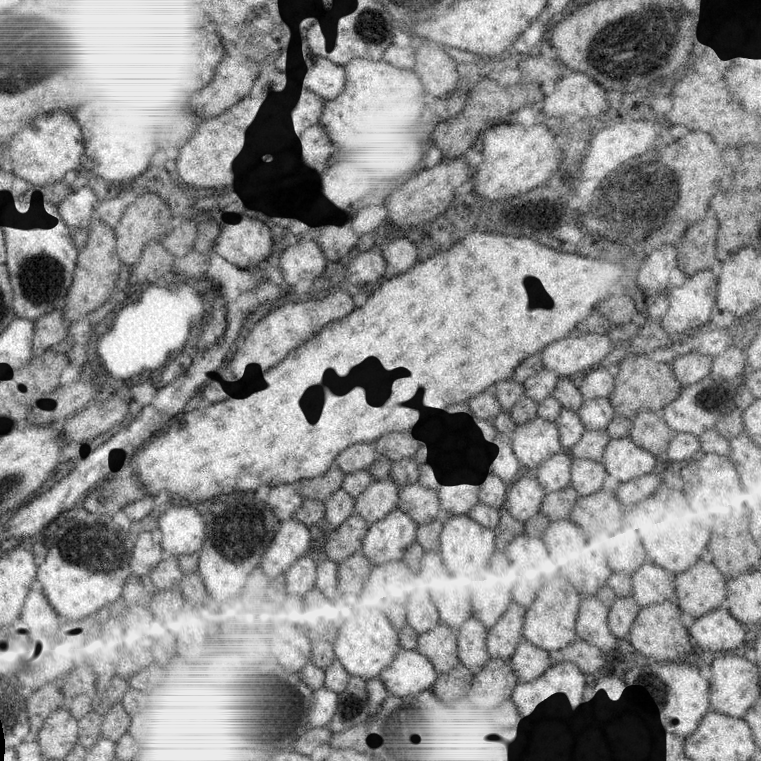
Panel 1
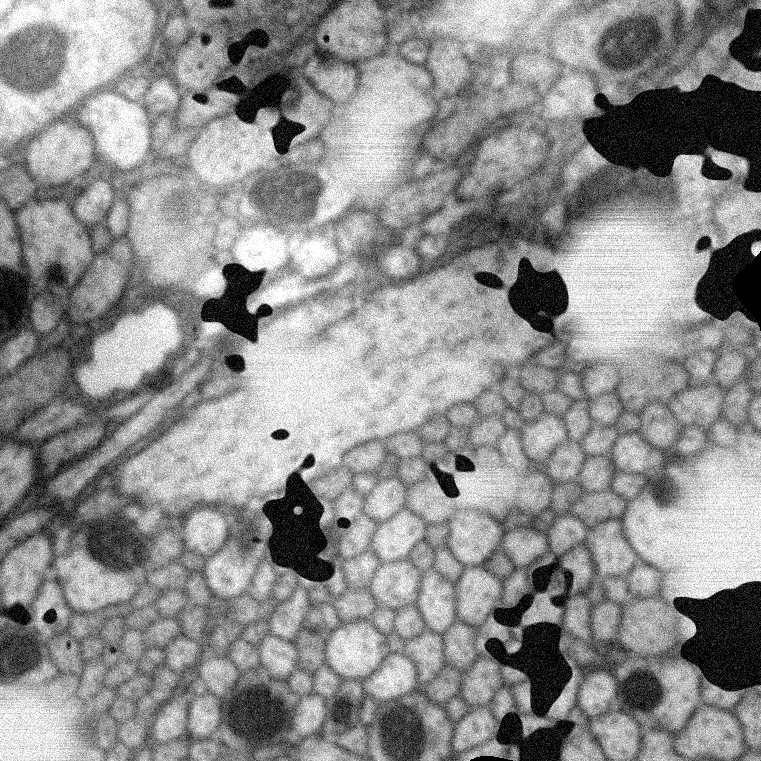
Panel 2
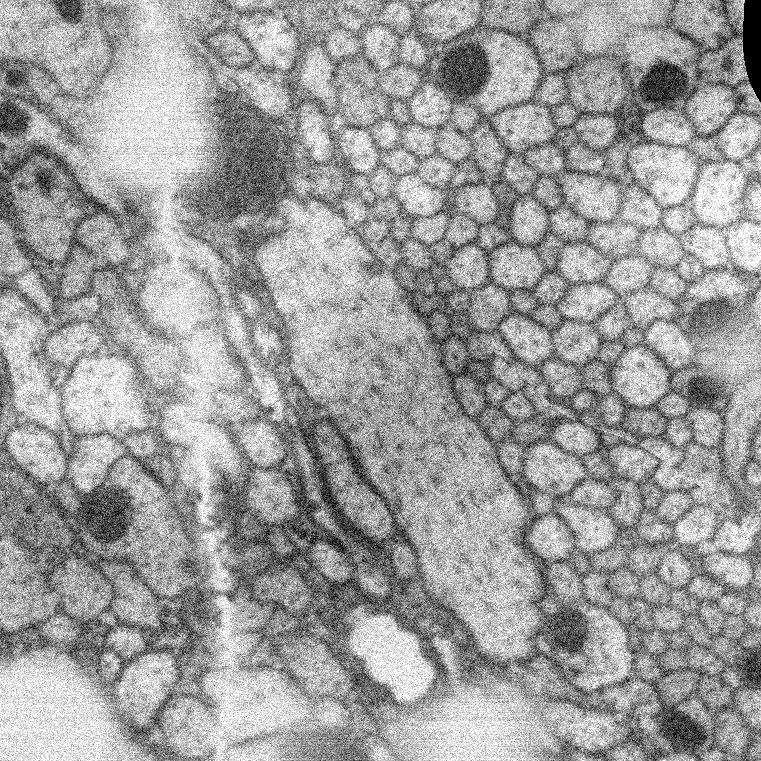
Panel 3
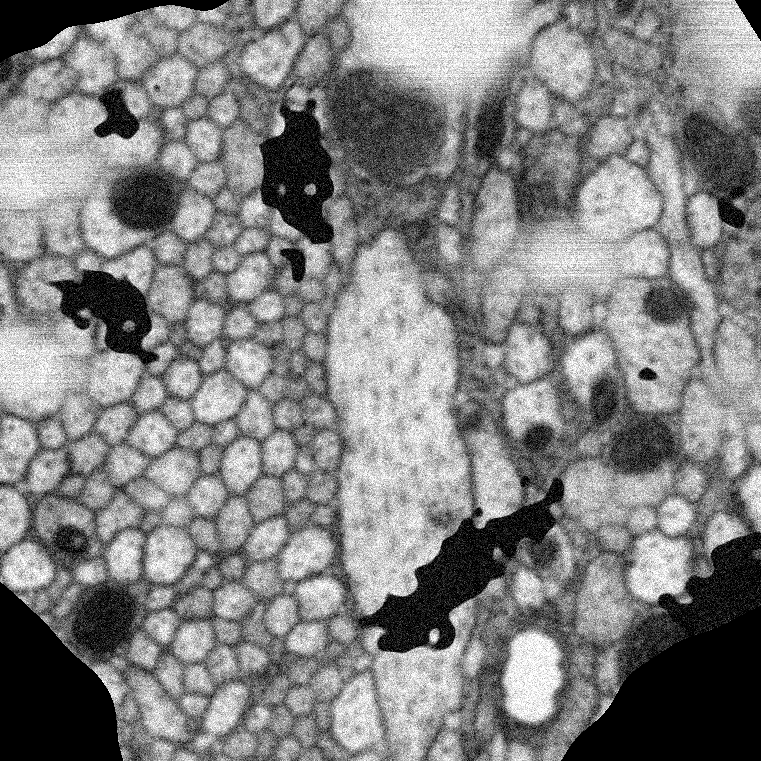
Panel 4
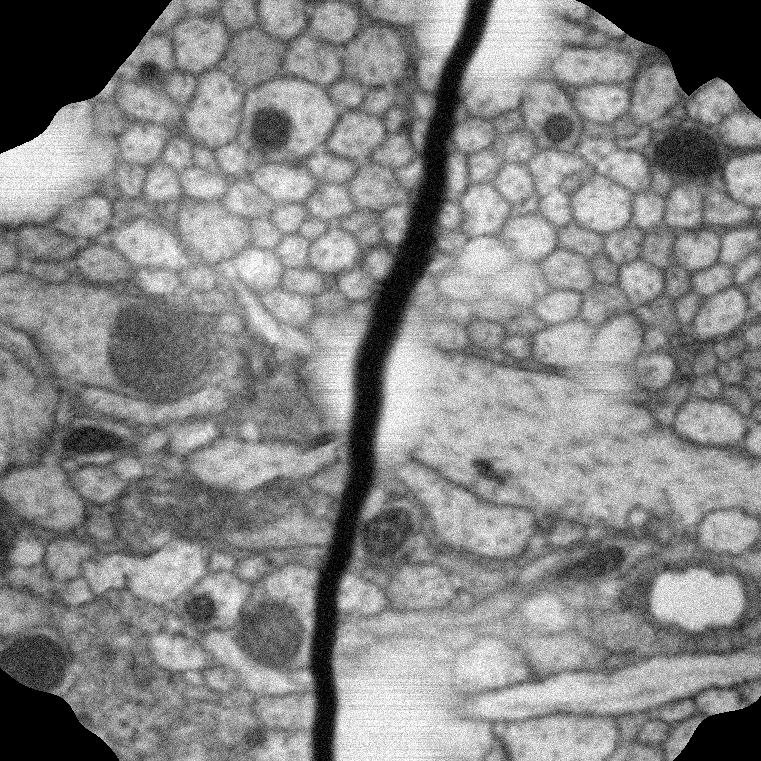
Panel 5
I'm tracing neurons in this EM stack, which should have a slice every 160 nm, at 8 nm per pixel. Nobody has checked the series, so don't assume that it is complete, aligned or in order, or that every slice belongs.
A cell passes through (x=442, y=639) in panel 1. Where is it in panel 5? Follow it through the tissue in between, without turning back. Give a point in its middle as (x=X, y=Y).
(x=549, y=167)

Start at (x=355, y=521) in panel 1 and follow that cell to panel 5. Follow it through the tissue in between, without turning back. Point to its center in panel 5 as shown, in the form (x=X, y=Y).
(x=521, y=285)

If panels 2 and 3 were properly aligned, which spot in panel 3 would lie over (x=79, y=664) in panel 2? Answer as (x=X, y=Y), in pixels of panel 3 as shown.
(x=685, y=668)

